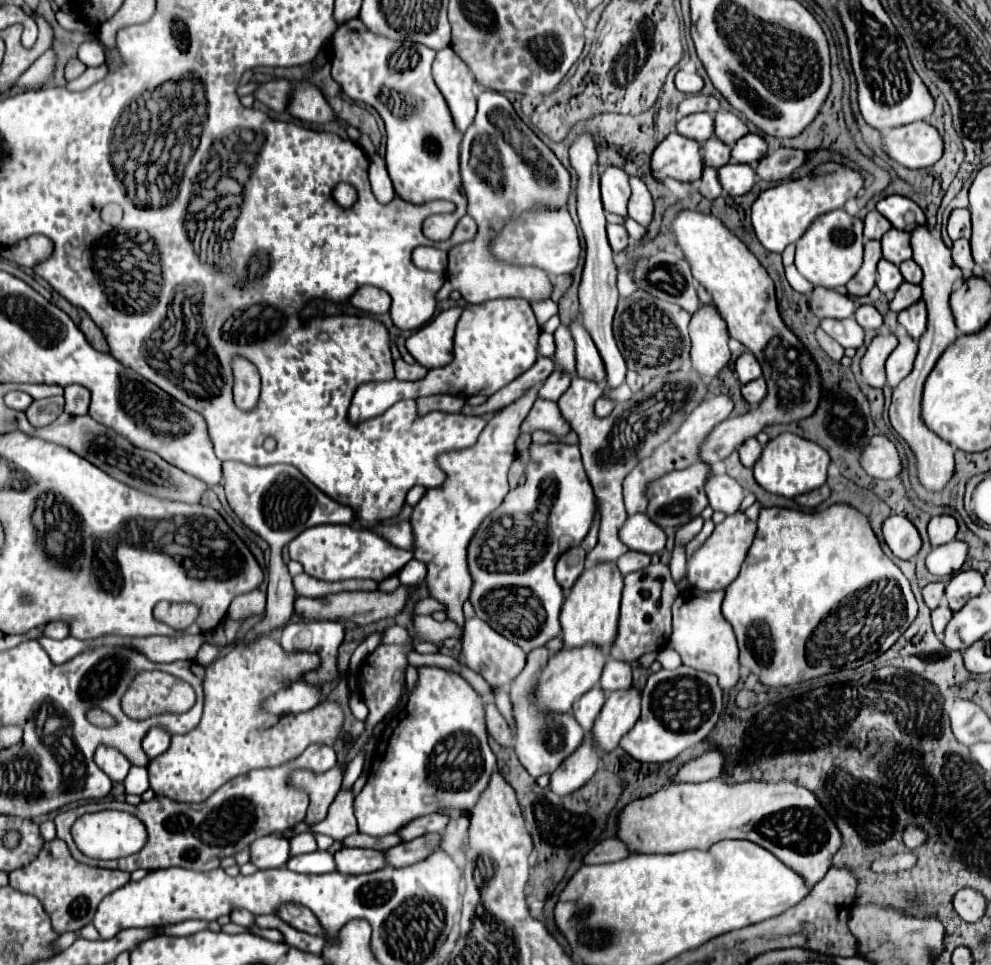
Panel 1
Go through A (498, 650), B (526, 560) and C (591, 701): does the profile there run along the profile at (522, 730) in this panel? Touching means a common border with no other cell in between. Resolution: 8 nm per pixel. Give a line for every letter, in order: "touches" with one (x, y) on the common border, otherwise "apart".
A: touches (519, 673)
B: touches (535, 648)
C: touches (578, 723)

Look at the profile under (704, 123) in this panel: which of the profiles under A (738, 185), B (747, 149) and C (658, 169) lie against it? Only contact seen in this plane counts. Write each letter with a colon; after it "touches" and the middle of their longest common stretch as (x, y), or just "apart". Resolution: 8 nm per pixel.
A: apart
B: apart
C: touches (688, 137)

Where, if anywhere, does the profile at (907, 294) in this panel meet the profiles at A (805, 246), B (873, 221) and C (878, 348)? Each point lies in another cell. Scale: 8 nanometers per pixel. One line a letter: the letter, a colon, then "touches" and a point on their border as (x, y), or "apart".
A: apart
B: apart
C: apart

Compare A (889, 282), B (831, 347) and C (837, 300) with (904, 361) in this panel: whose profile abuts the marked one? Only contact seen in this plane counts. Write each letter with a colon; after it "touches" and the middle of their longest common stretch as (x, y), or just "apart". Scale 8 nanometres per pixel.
A: apart
B: apart
C: apart

